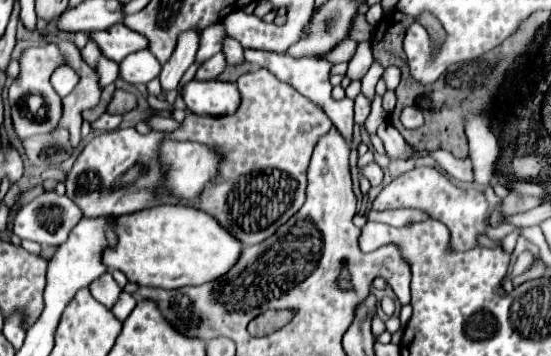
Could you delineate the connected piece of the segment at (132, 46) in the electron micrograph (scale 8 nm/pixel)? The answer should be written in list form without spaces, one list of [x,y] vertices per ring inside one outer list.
[[[123,23],[103,31],[91,31],[87,37],[89,41],[95,41],[95,45],[99,45],[99,51],[115,63],[123,61],[129,53],[147,49],[147,39],[139,33],[133,33]]]

